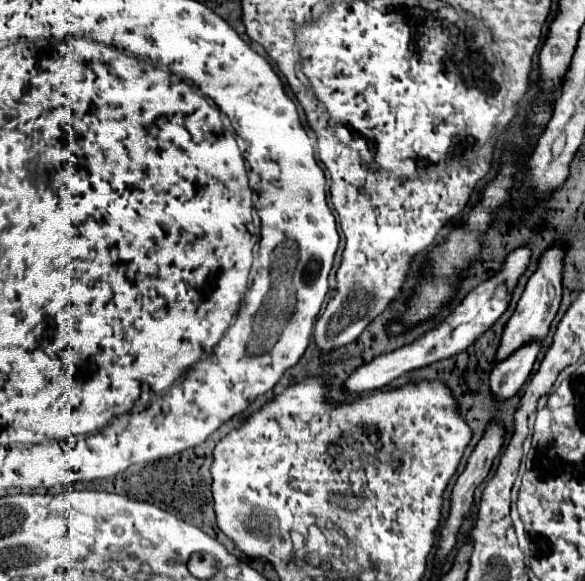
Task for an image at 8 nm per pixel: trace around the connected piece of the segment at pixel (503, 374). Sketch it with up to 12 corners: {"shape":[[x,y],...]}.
{"shape":[[541,343],[515,351],[489,377],[495,401],[513,397],[529,377]]}

